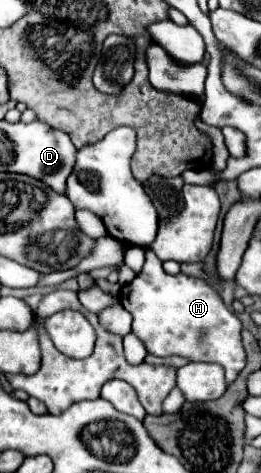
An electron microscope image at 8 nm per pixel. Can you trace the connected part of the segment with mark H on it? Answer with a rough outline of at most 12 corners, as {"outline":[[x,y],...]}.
{"outline":[[153,250],[121,288],[155,356],[245,368],[241,320]]}

